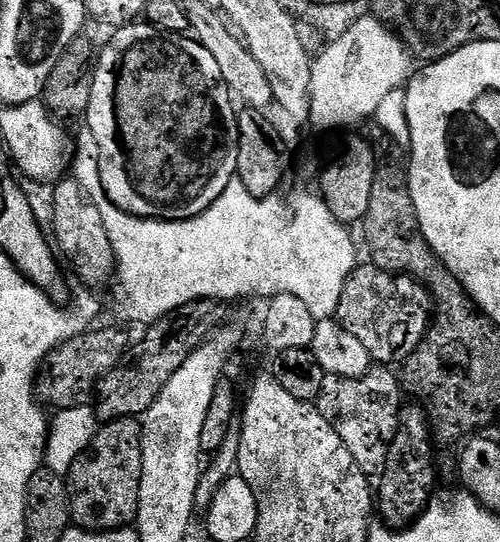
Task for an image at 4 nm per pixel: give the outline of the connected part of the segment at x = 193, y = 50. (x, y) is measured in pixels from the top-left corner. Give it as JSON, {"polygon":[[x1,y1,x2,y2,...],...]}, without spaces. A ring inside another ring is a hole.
{"polygon":[[145,21,129,23,126,27,117,28,111,35,114,36,107,41,106,48,104,48,103,51,101,48,100,54,97,56,96,66,93,68,92,78,89,80,90,104,88,105,84,116,85,126,89,128,92,135,96,137,96,142,99,145,99,181,102,183,103,194,112,200,121,211,128,213,129,215,134,215,137,219,172,219,181,221,183,219,191,219,200,213,204,213,204,209,208,209,220,197,220,193,224,193,226,186,235,182,238,174,238,117,236,114,236,107,233,107,233,105,230,104,230,102,232,102,230,88,227,87,224,77,220,73,220,65,216,65,216,60,212,58,212,53,208,53,208,49,204,49,204,45,200,45,197,39,187,37,182,33,159,31,157,27,151,27,150,24]]}

